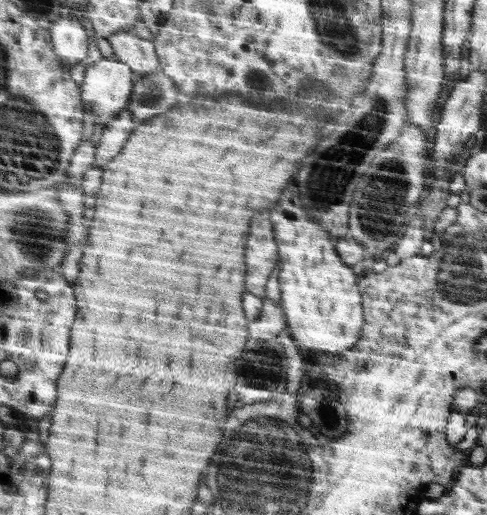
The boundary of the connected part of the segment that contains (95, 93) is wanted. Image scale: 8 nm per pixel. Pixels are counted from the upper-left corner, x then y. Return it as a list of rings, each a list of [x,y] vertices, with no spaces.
[[[117,56],[103,57],[101,61],[86,69],[86,78],[82,85],[82,100],[86,108],[91,108],[97,124],[103,127],[109,126],[119,114],[127,109],[131,96],[135,92],[136,80],[137,74],[133,68]]]

